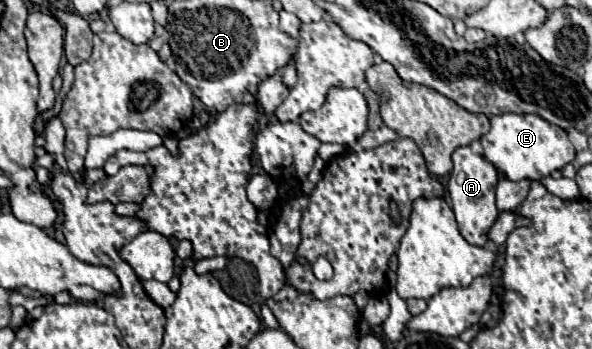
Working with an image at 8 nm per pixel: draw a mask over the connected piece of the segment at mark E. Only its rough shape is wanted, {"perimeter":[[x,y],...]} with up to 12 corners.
{"perimeter":[[492,115],[484,159],[510,181],[574,161],[540,115]]}

